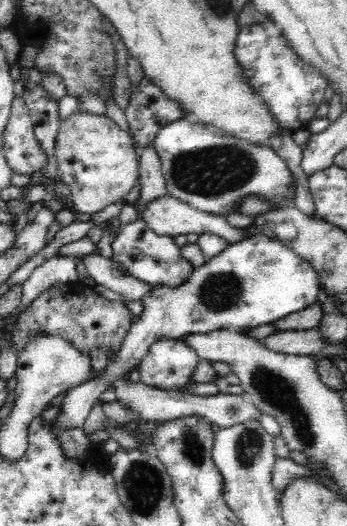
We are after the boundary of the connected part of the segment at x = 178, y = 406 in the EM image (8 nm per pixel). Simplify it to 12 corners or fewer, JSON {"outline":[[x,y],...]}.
{"outline":[[127,378],[117,401],[144,421],[200,416],[220,429],[258,422],[275,438],[276,418],[245,396],[167,391]]}

